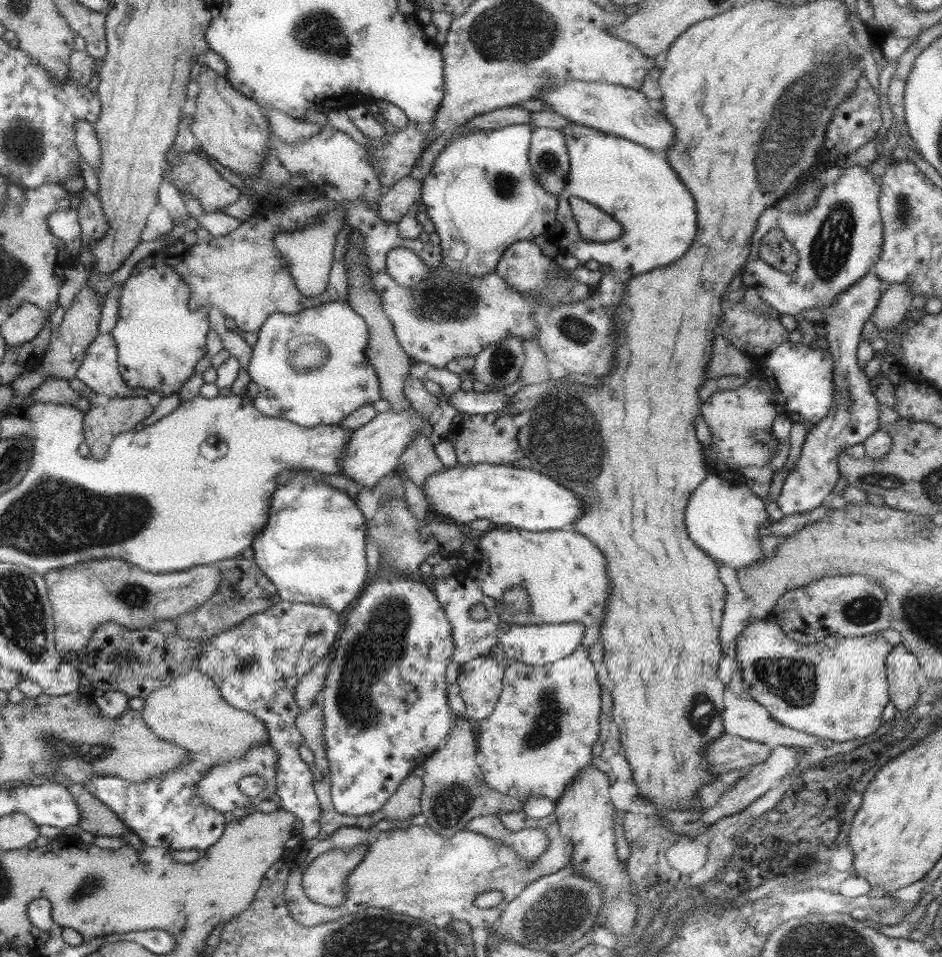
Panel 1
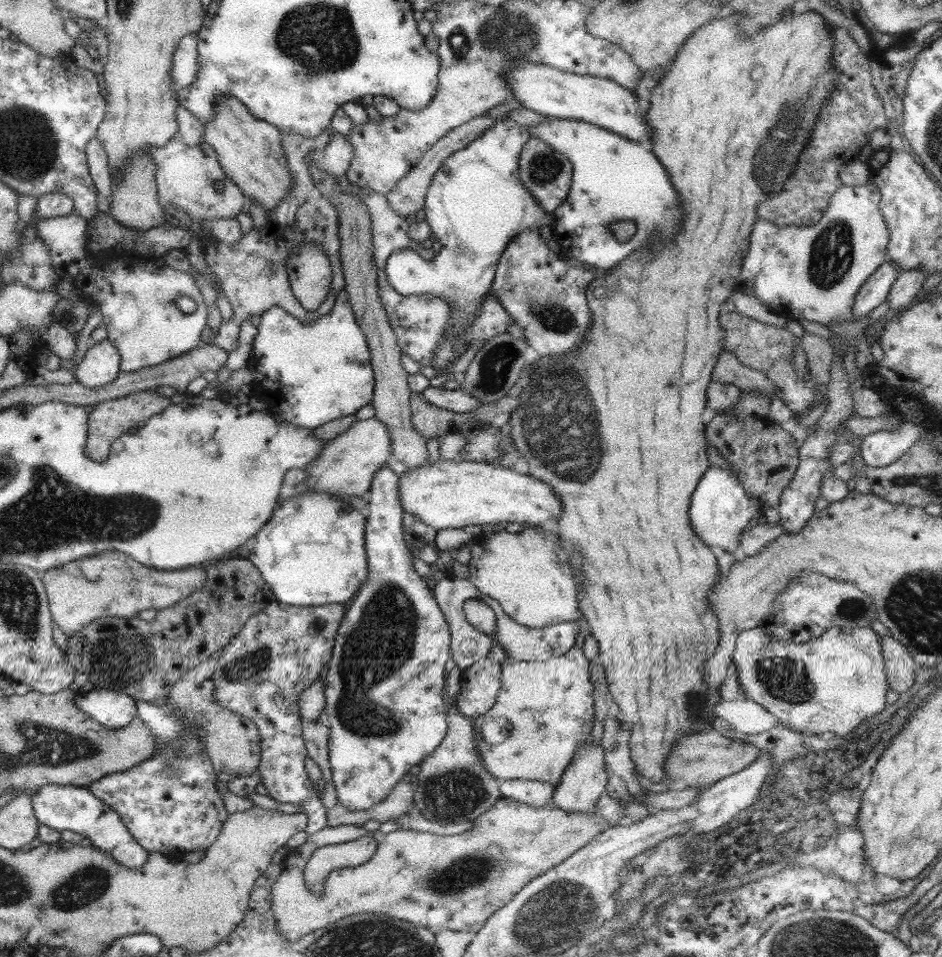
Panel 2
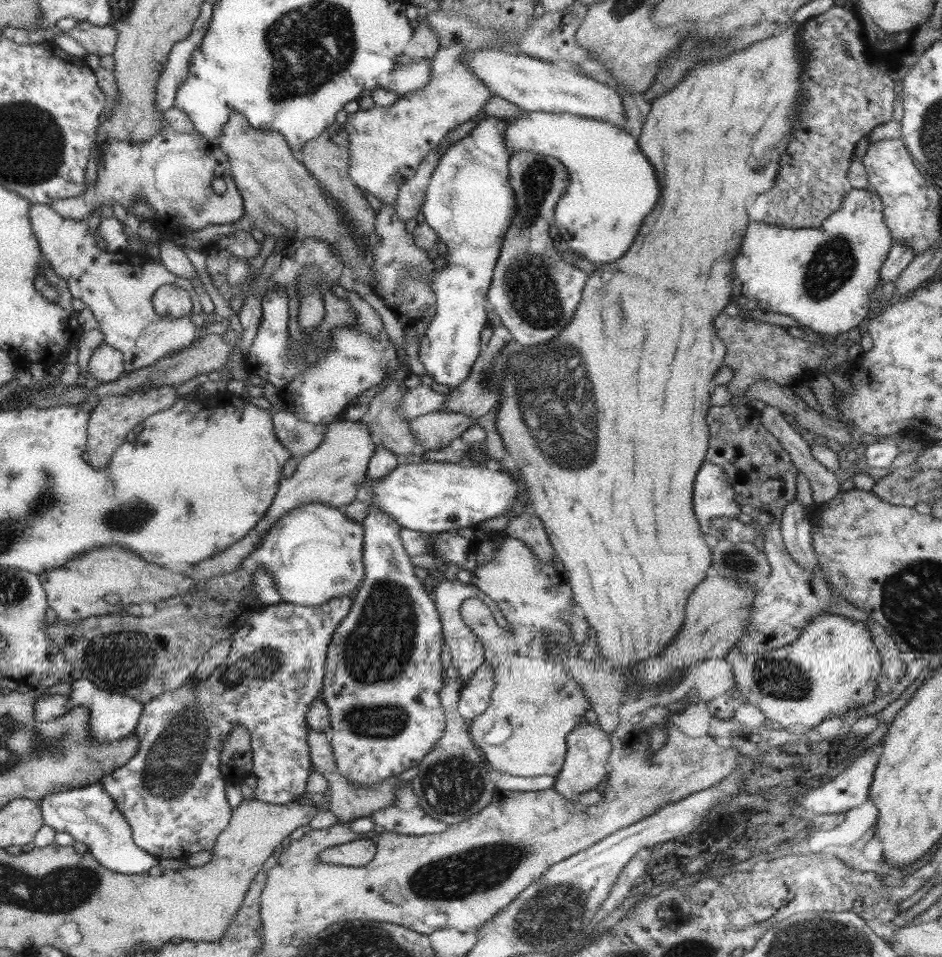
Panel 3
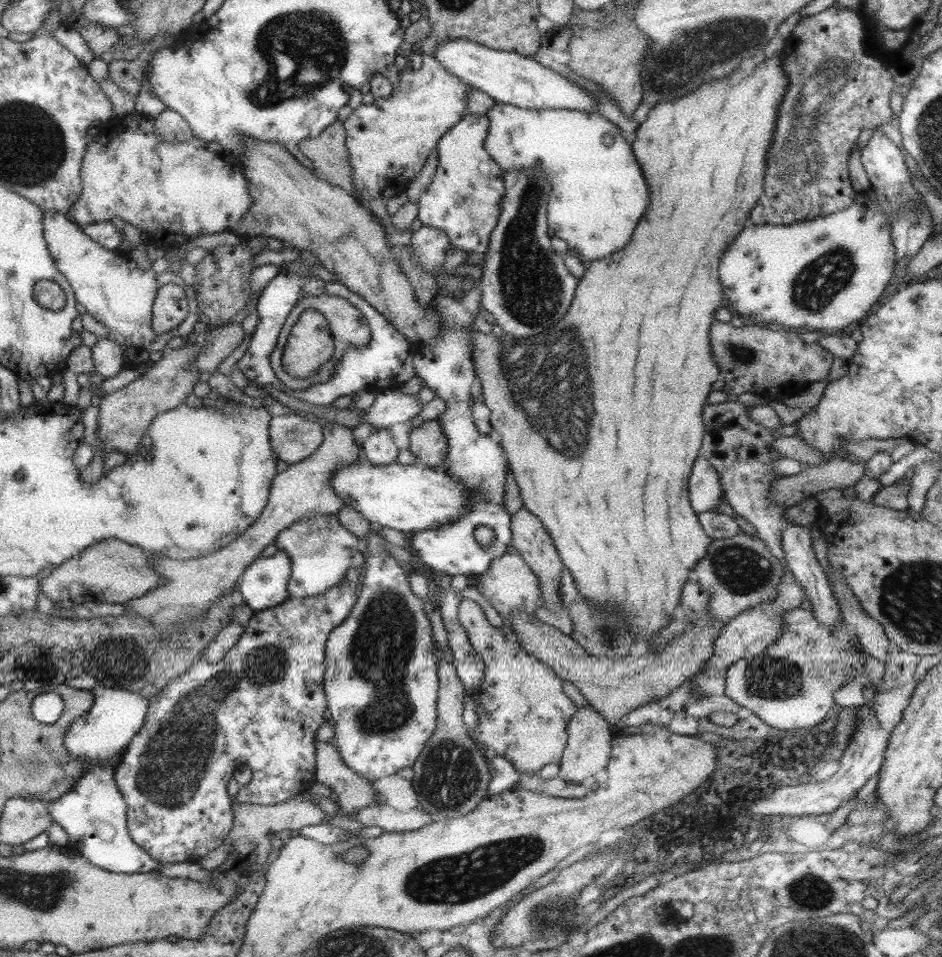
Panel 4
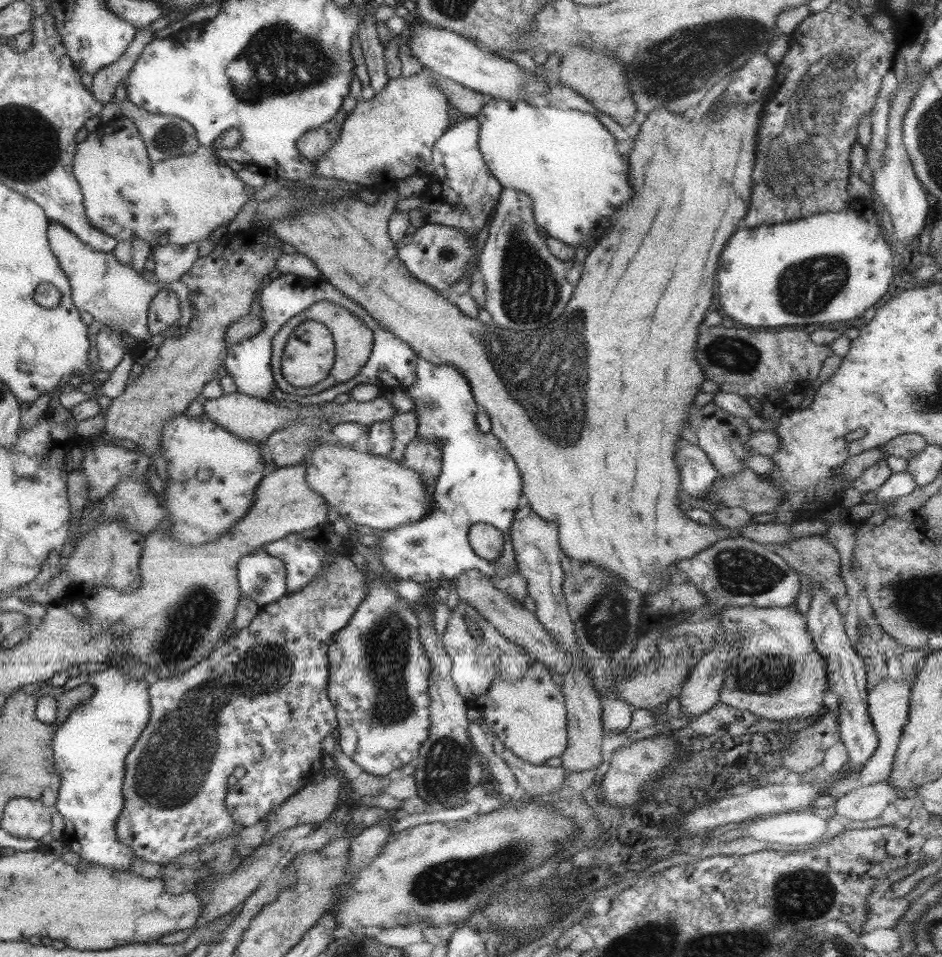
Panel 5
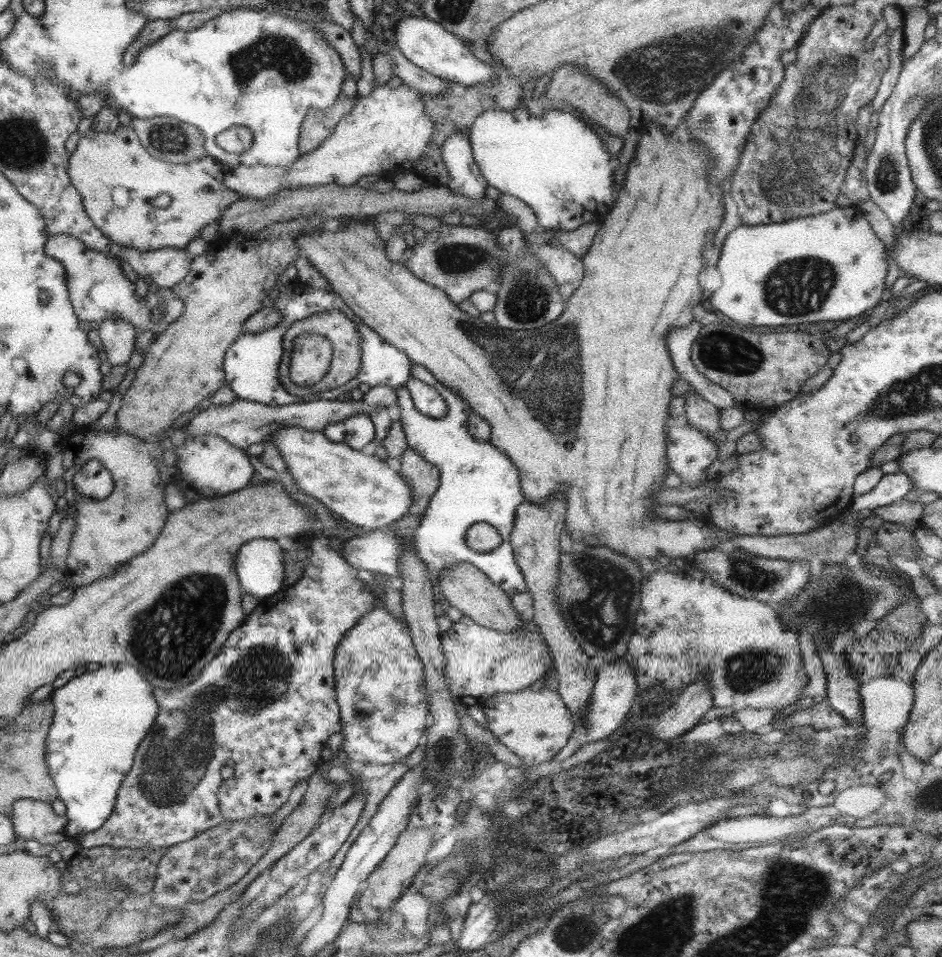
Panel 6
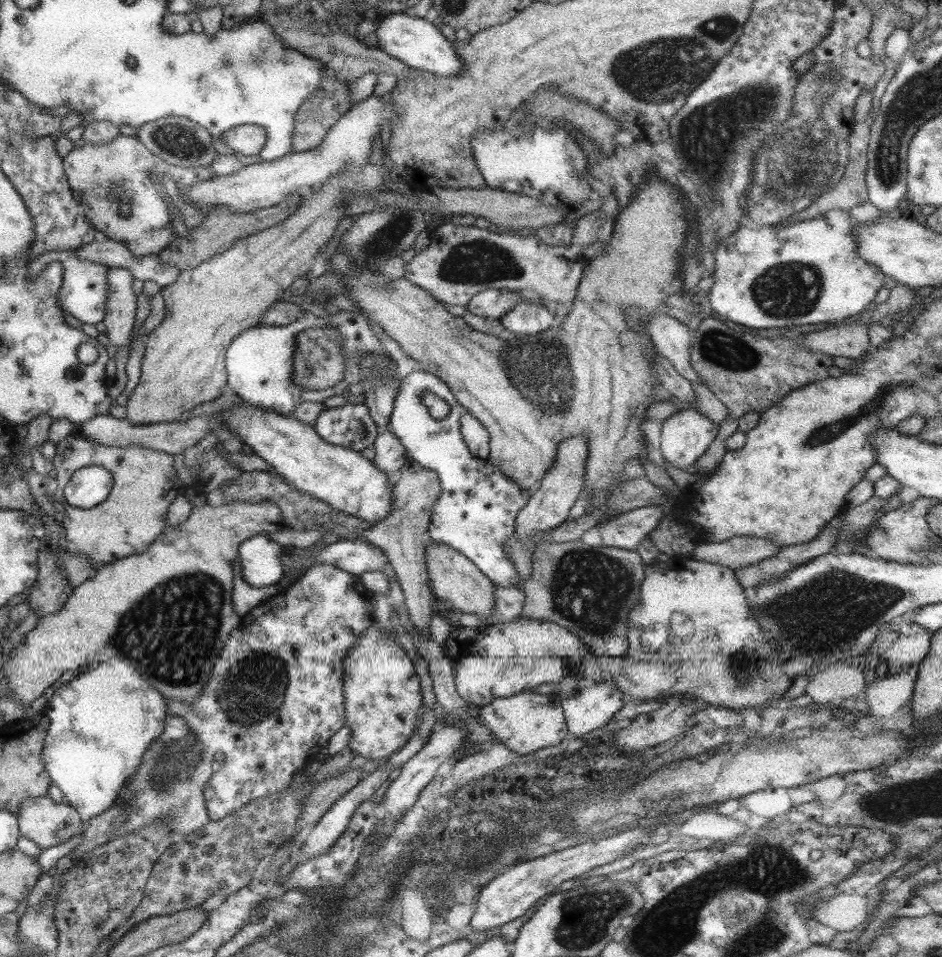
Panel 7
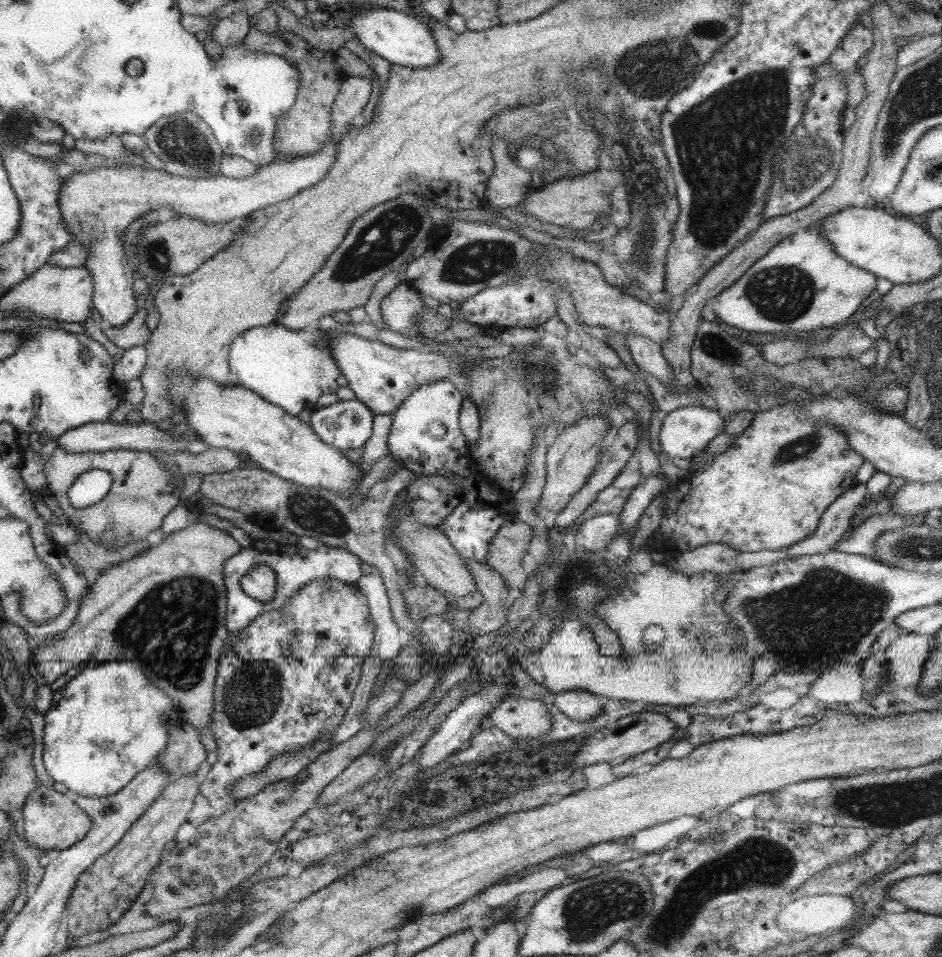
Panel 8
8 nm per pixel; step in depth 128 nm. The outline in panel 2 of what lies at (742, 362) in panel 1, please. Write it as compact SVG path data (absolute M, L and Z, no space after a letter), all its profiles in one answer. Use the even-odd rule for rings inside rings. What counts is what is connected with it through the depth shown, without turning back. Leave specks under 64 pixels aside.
M722 351L711 374L714 382L732 383L743 391L762 393L768 397L778 396L778 386L768 378L766 373L756 370L738 361L738 357L730 351Z

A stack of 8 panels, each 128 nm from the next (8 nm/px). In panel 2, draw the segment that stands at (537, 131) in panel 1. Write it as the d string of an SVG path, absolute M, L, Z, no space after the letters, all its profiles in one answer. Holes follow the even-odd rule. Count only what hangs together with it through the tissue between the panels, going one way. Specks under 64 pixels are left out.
M530 137L530 140L524 144L520 158L518 158L518 167L520 167L520 181L530 190L538 202L542 202L542 209L548 215L554 214L558 204L566 200L566 194L570 190L570 178L572 178L572 163L566 155L556 151L552 145L542 141L540 137Z

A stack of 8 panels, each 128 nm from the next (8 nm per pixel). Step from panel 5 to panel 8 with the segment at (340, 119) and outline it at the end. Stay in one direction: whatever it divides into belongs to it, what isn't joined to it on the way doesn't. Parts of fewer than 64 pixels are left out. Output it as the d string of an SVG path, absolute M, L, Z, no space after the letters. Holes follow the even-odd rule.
M266 8L250 20L250 28L264 33L276 33L282 35L293 44L292 58L284 57L300 71L298 80L298 94L296 102L290 110L277 121L277 132L274 136L274 149L276 149L276 161L304 157L318 152L330 139L332 131L332 106L334 98L338 94L339 85L346 78L340 66L335 62L333 53L317 50L308 44L306 39L288 31L283 31L279 25L277 13L273 8Z

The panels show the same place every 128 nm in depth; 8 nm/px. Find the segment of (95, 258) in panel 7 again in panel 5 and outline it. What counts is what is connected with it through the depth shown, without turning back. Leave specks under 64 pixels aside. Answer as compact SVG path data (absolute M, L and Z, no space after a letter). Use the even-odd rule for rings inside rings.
M191 242L182 246L166 244L152 247L150 256L153 256L156 263L153 272L157 279L168 283L189 273L192 264L198 260L198 244L199 242Z

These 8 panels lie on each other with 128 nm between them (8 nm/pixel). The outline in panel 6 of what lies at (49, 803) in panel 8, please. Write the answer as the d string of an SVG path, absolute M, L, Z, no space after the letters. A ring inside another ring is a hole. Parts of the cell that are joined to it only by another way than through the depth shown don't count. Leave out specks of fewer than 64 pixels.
M21 798L14 801L9 818L16 835L24 840L32 838L42 844L55 844L67 838L67 816L58 816L50 804L40 800Z

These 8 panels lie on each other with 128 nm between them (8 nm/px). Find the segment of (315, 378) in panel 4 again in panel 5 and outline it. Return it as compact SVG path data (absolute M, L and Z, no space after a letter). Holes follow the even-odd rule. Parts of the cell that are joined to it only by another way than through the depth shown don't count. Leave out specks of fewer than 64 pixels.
M321 300L314 304L311 304L305 311L302 311L300 314L292 316L286 321L286 324L274 335L272 339L272 358L270 366L272 368L272 374L278 388L284 392L290 392L290 394L298 394L298 392L304 392L304 394L313 395L319 392L322 392L324 389L330 388L340 382L350 380L354 378L362 369L362 366L366 364L366 361L371 355L371 350L373 348L373 336L372 329L358 317L358 315L350 312L346 309L344 305L339 305L328 300ZM306 319L316 320L318 322L324 323L333 336L333 341L335 344L335 359L334 364L332 365L332 370L330 374L321 380L320 382L314 384L308 388L305 392L302 388L292 386L284 377L281 372L281 360L283 355L284 347L286 346L286 340L290 336L290 333L294 329L298 328L298 325Z

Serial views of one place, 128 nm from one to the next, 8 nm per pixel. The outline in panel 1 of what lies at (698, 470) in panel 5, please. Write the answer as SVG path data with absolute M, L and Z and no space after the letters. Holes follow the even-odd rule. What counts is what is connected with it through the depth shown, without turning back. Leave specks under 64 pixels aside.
M710 474L689 497L685 512L688 536L717 564L726 564L738 571L754 566L764 558L759 532L771 519L765 503L748 486L740 482L734 484L726 476Z

